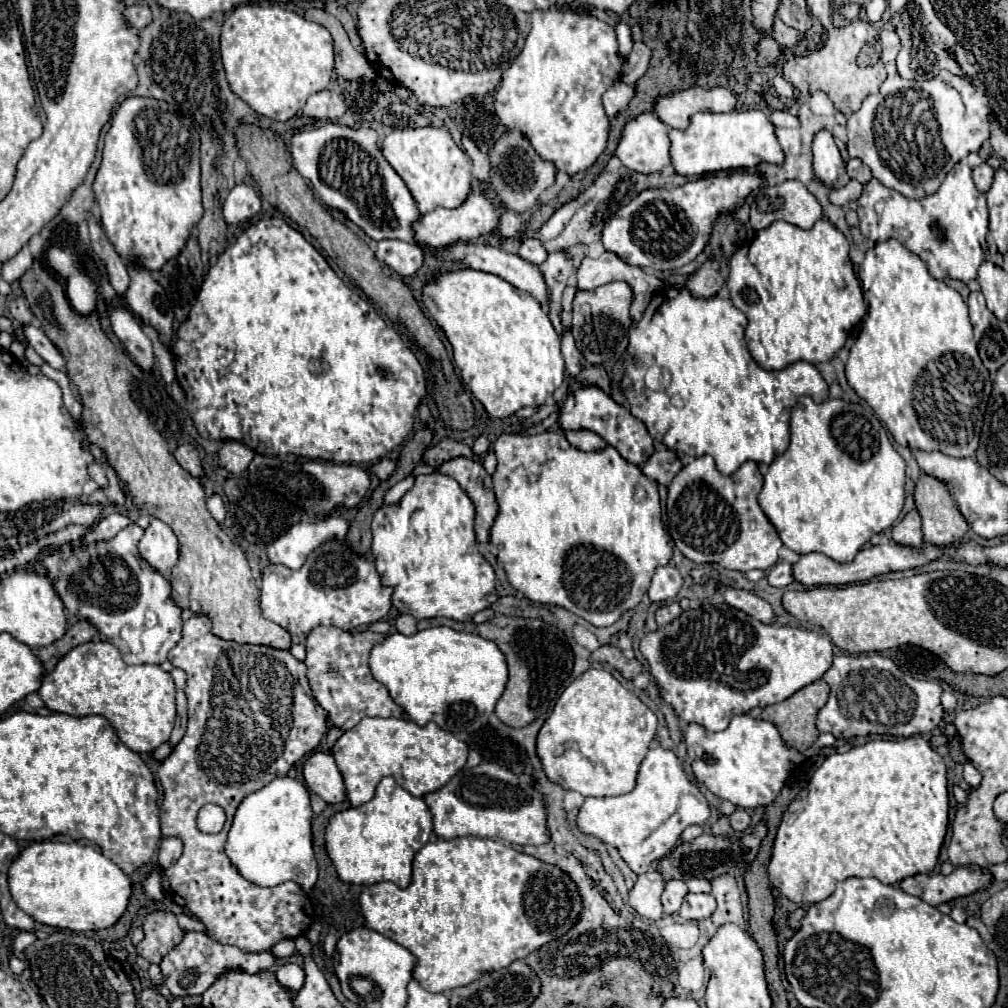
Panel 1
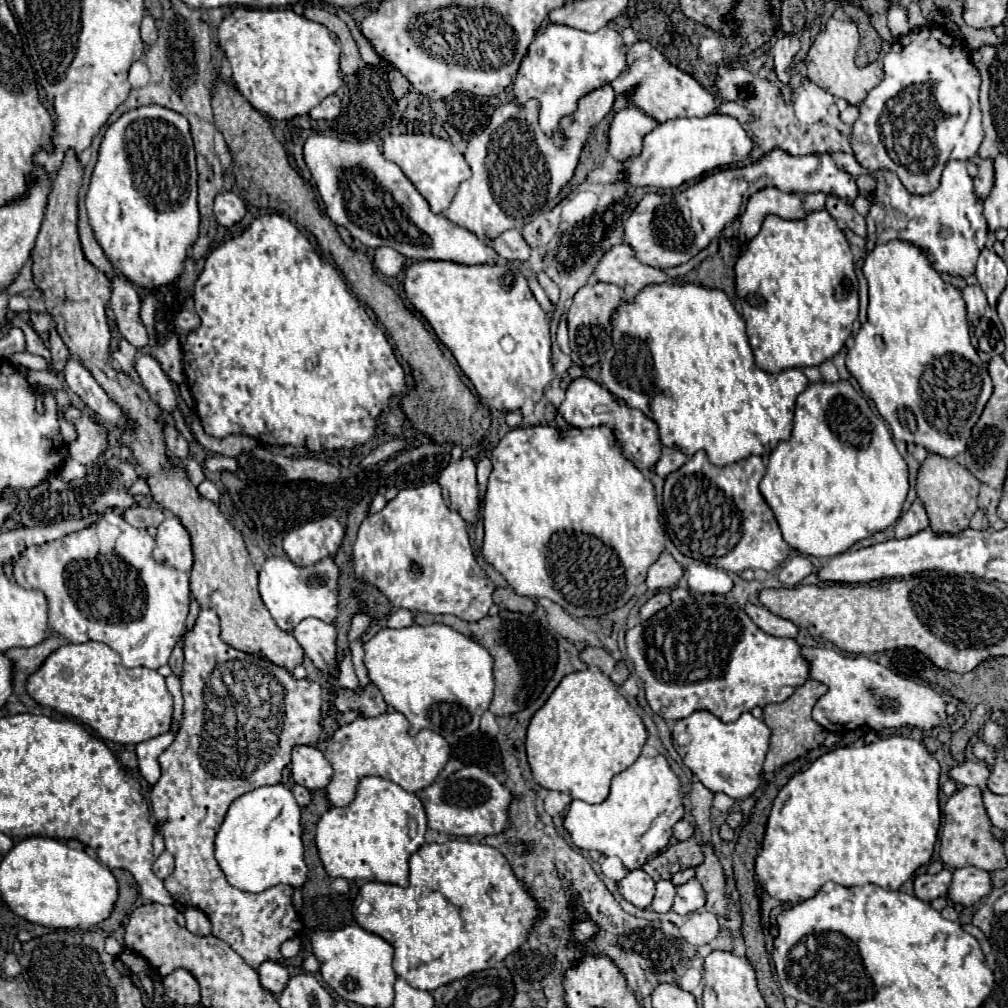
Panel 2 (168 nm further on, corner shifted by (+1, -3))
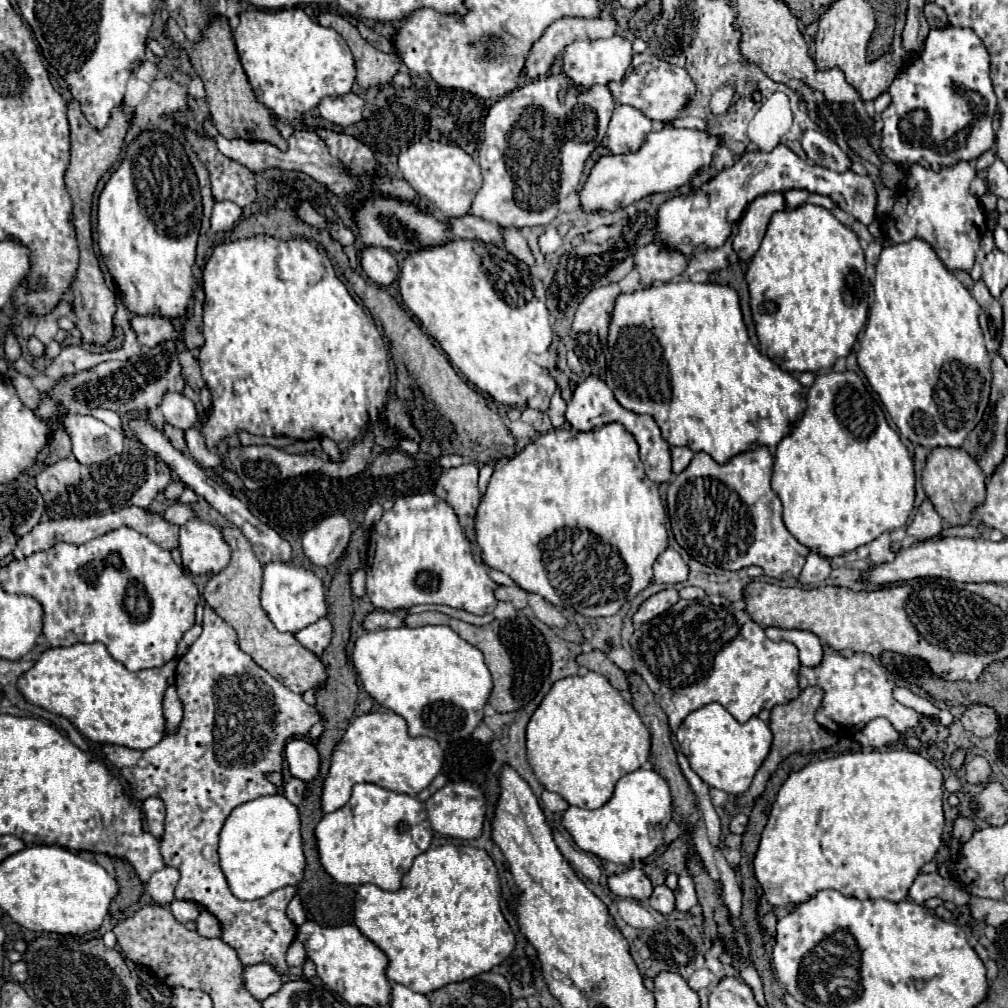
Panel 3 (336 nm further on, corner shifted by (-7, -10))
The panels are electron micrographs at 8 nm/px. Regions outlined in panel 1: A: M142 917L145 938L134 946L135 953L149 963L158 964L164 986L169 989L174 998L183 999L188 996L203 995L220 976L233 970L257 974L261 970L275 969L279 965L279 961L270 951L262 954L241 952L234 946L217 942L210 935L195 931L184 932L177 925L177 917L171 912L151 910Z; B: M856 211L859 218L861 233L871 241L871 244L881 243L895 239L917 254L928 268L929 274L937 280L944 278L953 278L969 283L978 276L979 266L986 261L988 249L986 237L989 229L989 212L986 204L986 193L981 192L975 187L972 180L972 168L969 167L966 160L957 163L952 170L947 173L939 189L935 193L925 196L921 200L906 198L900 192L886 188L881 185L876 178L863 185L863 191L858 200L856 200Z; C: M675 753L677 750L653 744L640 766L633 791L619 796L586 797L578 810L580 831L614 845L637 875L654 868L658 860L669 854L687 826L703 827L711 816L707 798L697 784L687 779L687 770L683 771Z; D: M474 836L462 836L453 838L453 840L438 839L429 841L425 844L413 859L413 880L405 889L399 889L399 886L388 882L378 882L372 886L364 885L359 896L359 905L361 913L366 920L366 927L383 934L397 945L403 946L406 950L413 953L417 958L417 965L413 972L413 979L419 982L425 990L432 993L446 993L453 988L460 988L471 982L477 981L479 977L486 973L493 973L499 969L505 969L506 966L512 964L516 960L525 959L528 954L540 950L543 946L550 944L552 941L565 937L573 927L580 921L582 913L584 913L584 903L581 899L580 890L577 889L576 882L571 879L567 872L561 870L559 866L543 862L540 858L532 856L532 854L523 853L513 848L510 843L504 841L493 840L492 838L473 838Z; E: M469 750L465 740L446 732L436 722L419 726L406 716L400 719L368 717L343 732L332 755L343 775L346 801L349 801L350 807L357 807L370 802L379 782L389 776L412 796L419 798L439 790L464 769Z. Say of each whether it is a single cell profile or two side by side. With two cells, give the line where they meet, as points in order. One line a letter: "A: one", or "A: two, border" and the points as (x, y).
A: two, border (184, 932), (181, 939), (160, 960), (159, 964)
B: one
C: one
D: one
E: one

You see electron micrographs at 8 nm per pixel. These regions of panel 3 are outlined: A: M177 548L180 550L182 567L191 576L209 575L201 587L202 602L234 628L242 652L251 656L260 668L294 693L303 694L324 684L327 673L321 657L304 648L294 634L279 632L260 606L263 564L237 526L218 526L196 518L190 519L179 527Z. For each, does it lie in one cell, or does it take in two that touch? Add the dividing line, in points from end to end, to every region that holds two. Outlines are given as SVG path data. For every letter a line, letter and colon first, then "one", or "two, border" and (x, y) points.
A: two, border (219, 526), (223, 540), (230, 550), (230, 558), (222, 569), (209, 575)

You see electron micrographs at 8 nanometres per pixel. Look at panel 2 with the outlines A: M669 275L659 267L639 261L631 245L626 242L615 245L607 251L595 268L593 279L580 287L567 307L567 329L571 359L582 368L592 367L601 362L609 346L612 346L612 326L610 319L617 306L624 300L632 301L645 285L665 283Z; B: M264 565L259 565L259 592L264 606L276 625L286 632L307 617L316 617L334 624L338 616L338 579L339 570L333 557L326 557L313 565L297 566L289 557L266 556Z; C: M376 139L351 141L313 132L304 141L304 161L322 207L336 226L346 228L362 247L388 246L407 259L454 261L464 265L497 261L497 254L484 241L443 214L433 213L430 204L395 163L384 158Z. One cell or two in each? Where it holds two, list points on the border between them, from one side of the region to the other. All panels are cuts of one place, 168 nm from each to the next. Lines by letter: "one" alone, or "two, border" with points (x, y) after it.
A: two, border (593, 279), (615, 283), (623, 291), (625, 299)
B: one
C: one

